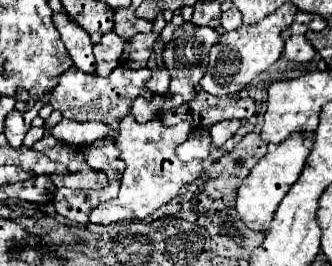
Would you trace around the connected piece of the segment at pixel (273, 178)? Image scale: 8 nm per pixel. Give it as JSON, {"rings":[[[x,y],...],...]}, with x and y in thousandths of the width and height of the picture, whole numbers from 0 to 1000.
{"rings":[[[880,504],[849,541],[837,541],[825,564],[801,571],[801,586],[729,677],[729,692],[717,707],[717,744],[711,744],[711,797],[753,865],[801,872],[813,857],[831,774],[867,729],[867,707],[898,677],[898,662],[922,617],[922,594],[934,579],[934,564],[922,549],[934,549],[928,519],[916,519],[910,504]]]}

